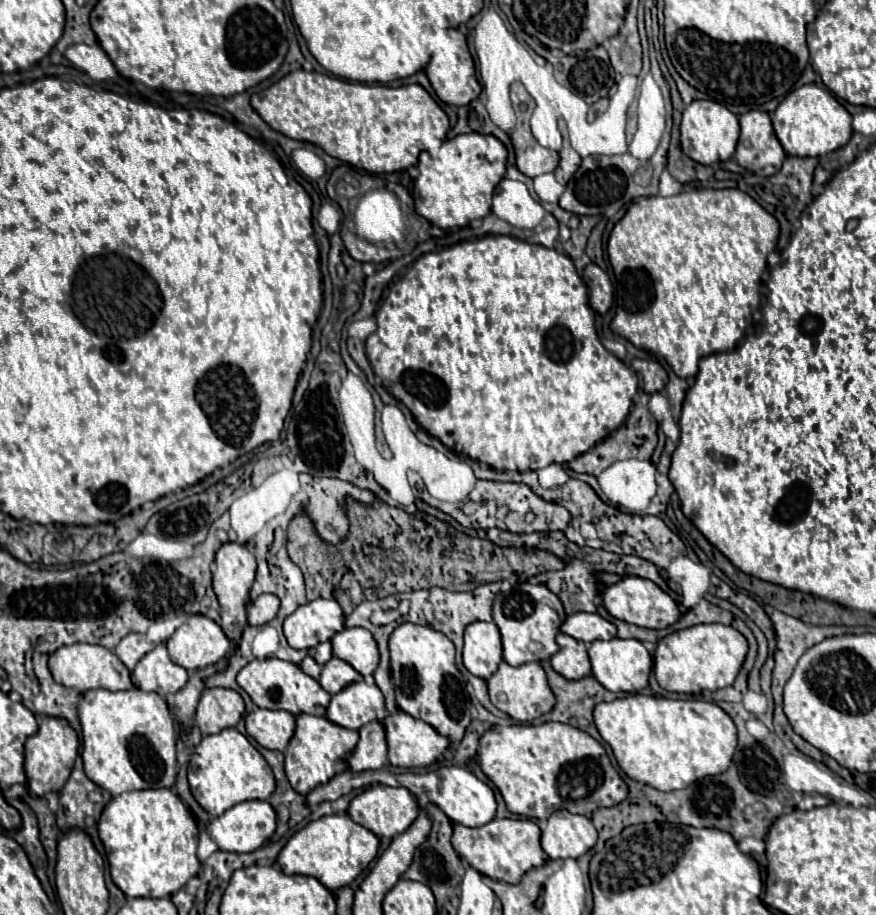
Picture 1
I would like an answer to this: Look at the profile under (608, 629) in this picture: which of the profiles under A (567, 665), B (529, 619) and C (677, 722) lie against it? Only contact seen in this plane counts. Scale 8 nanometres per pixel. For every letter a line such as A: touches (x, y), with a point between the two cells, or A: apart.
A: touches (574, 638)
B: touches (561, 623)
C: apart

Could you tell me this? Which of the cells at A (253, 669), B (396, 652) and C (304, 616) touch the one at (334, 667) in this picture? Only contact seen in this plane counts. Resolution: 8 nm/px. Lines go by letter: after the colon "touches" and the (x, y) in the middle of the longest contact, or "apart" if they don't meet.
A: touches (323, 688)
B: apart
C: apart

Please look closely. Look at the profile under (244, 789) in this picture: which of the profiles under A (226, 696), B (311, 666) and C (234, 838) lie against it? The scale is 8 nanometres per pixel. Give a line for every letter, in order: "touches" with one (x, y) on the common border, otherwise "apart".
A: touches (219, 731)
B: apart
C: touches (241, 802)

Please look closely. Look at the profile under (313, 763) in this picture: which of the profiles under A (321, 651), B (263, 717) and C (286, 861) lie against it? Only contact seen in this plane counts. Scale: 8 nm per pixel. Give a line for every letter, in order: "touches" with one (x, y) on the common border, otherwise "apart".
A: apart
B: touches (292, 734)
C: apart

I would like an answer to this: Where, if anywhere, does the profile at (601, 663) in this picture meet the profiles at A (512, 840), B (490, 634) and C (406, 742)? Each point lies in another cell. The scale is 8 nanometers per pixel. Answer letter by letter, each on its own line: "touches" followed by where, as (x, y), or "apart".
A: apart
B: apart
C: apart

